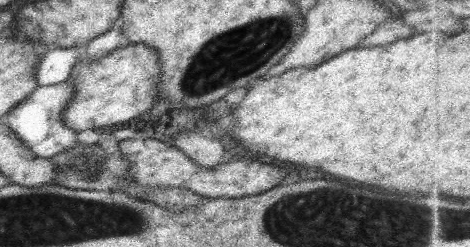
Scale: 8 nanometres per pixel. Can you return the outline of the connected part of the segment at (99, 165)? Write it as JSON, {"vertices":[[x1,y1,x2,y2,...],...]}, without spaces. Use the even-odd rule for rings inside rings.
{"vertices":[[78,143,78,145,69,151,58,153,53,157,49,157,49,159,56,165,56,179,54,179,56,183,54,185,63,185,63,187,69,187,69,189,91,191,111,190,116,186,116,177,119,176,132,181,128,177,127,164,122,155,117,151,111,154,111,156,107,156,97,143,88,145]]}

